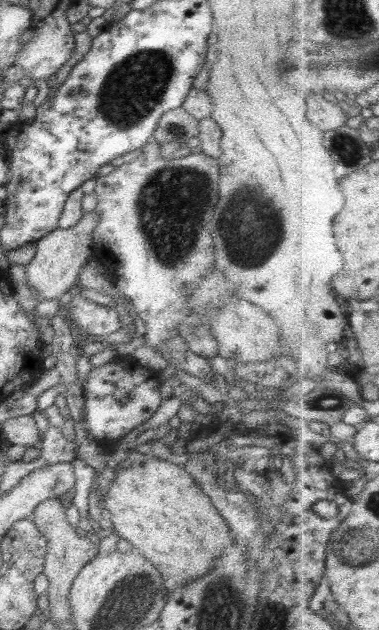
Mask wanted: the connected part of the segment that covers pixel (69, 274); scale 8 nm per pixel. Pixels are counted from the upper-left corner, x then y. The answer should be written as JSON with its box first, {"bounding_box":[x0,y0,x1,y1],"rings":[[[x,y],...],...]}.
{"bounding_box":[26,209,98,300],"rings":[[[93,209],[83,212],[77,223],[68,228],[57,228],[36,242],[33,258],[26,264],[26,282],[29,291],[38,300],[63,297],[77,282],[78,274],[86,260],[95,251],[92,249],[92,232],[98,223],[98,212]]]}

